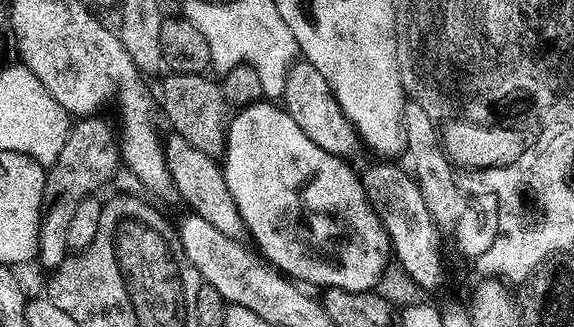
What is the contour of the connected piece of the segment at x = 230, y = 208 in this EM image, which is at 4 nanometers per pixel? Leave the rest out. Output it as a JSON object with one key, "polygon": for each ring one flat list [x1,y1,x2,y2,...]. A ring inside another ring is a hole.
{"polygon":[[171,133,166,137,163,146,163,157,167,162,169,173,173,177,175,195,183,198,188,203,190,210,196,215,205,217,213,229,221,229,229,237,242,240,245,228,241,217,237,213,237,205,233,201,233,195,229,193,229,187,225,185,222,166,212,156,201,153,201,149,193,149,185,137]]}

